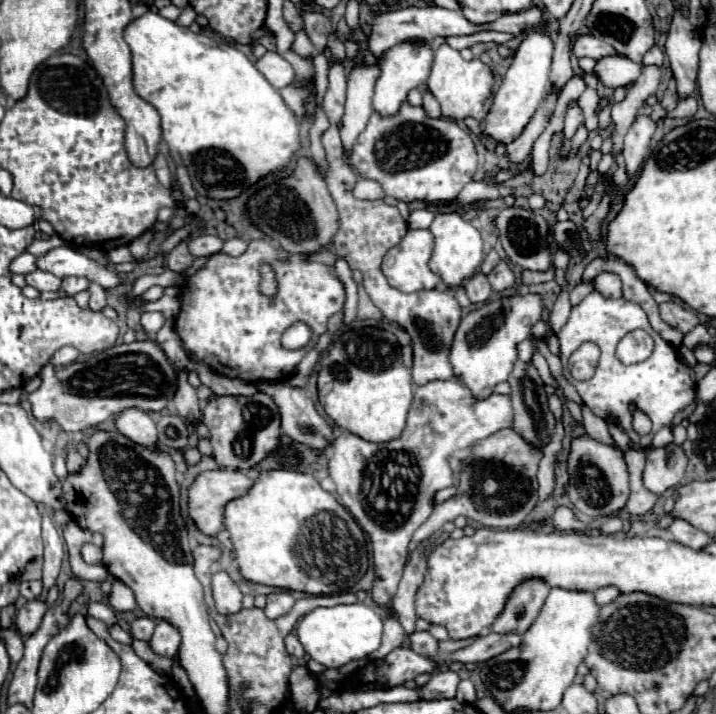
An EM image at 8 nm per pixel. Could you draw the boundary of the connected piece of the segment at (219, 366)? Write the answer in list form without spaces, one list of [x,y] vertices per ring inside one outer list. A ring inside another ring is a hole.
[[[251,241],[247,245],[247,251],[239,257],[229,257],[221,253],[211,255],[209,263],[185,281],[181,293],[183,293],[181,311],[179,311],[179,323],[175,323],[175,331],[179,325],[177,335],[181,337],[185,351],[193,359],[209,365],[215,373],[225,377],[239,377],[247,383],[287,379],[289,373],[295,371],[299,361],[315,347],[317,339],[327,331],[327,319],[333,313],[341,311],[345,303],[343,283],[331,273],[327,265],[307,261],[305,255],[287,255],[279,245],[273,245],[271,241]],[[263,263],[271,265],[275,271],[277,293],[273,297],[263,295],[257,287],[257,271]],[[295,321],[309,321],[315,335],[307,347],[299,351],[287,351],[281,347],[281,335]]]

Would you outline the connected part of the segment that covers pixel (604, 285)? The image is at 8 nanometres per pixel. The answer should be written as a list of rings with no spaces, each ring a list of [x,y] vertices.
[[[599,273],[595,277],[595,289],[605,297],[621,297],[621,279],[617,273]]]

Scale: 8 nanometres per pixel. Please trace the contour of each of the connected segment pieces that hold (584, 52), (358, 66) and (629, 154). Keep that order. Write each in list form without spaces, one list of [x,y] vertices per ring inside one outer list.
[[[593,35],[577,37],[575,43],[573,43],[573,51],[575,51],[577,57],[593,57],[593,59],[601,59],[601,57],[607,57],[607,55],[621,55],[609,43],[597,41],[597,37],[593,37]]]
[[[355,61],[349,77],[347,77],[347,99],[345,99],[345,115],[341,119],[341,141],[345,153],[349,153],[365,129],[371,113],[373,113],[373,85],[377,81],[379,63],[367,65],[363,61]]]
[[[641,115],[641,117],[635,117],[629,133],[625,135],[623,157],[625,157],[625,171],[629,177],[635,177],[641,171],[649,151],[651,135],[655,133],[655,125],[657,123],[653,119]]]

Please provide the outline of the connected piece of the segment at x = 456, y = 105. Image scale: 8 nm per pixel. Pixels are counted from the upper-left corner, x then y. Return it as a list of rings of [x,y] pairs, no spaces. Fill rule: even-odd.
[[[445,43],[435,53],[435,63],[433,63],[431,75],[427,79],[427,89],[439,101],[443,117],[449,117],[455,121],[465,119],[465,117],[473,117],[477,121],[483,121],[485,119],[483,101],[485,101],[485,97],[489,97],[491,81],[493,81],[493,75],[485,63],[481,63],[479,59],[465,61],[457,49],[451,49]]]

